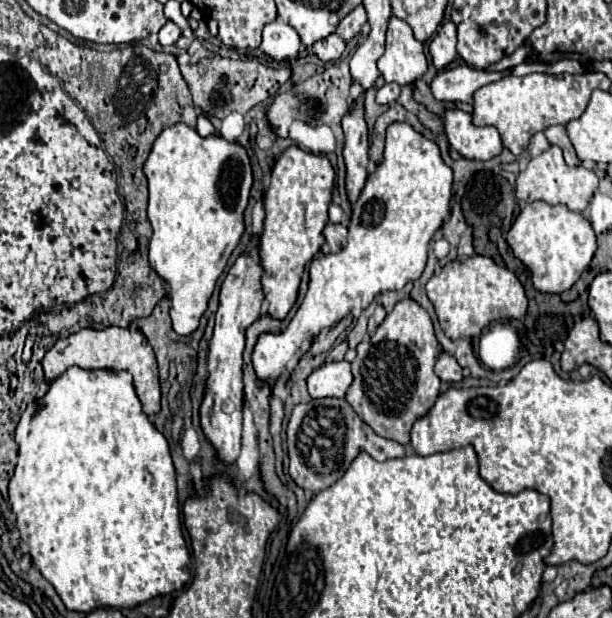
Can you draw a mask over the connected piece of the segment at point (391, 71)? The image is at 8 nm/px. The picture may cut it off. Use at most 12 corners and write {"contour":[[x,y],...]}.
{"contour":[[392,16],[378,70],[386,82],[426,74],[422,42]]}

